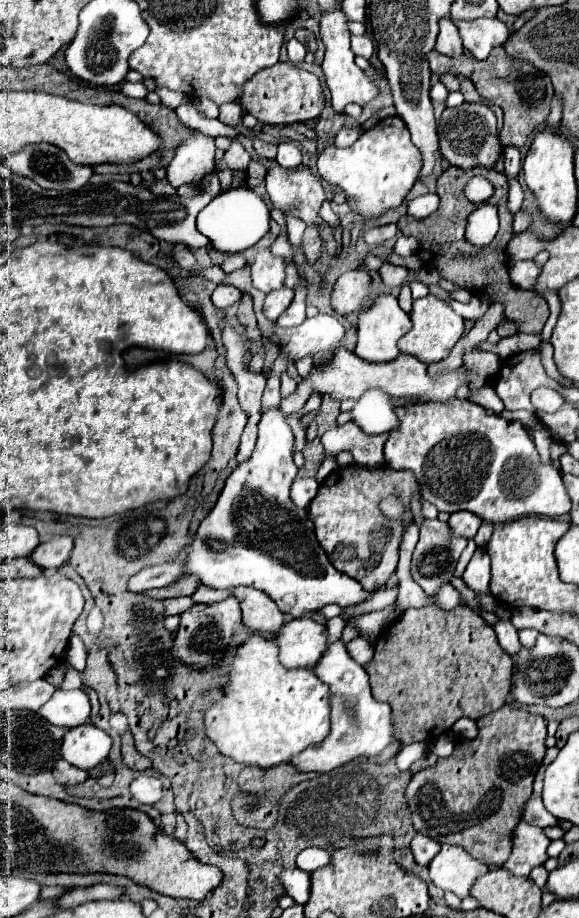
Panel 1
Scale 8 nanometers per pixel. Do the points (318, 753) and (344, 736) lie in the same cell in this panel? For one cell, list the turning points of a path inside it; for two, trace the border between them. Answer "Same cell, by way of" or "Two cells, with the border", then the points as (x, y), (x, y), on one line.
Same cell, by way of (328, 757)

